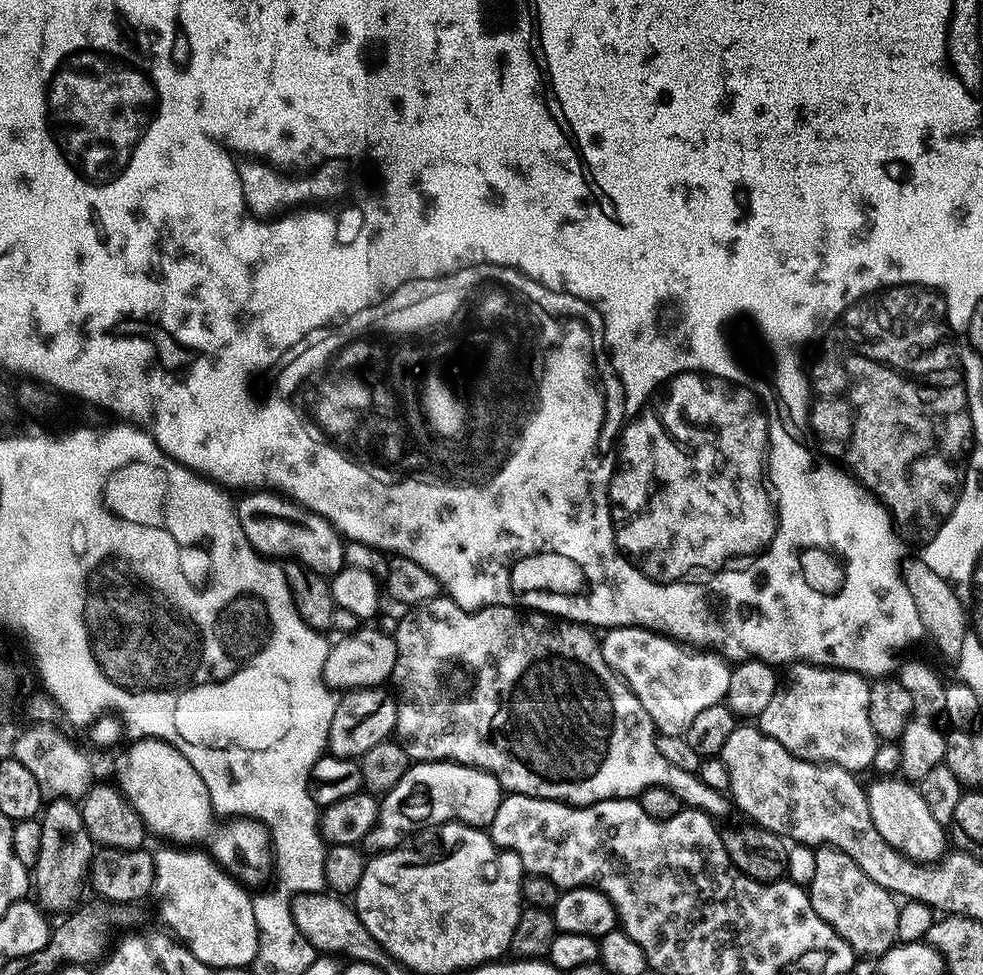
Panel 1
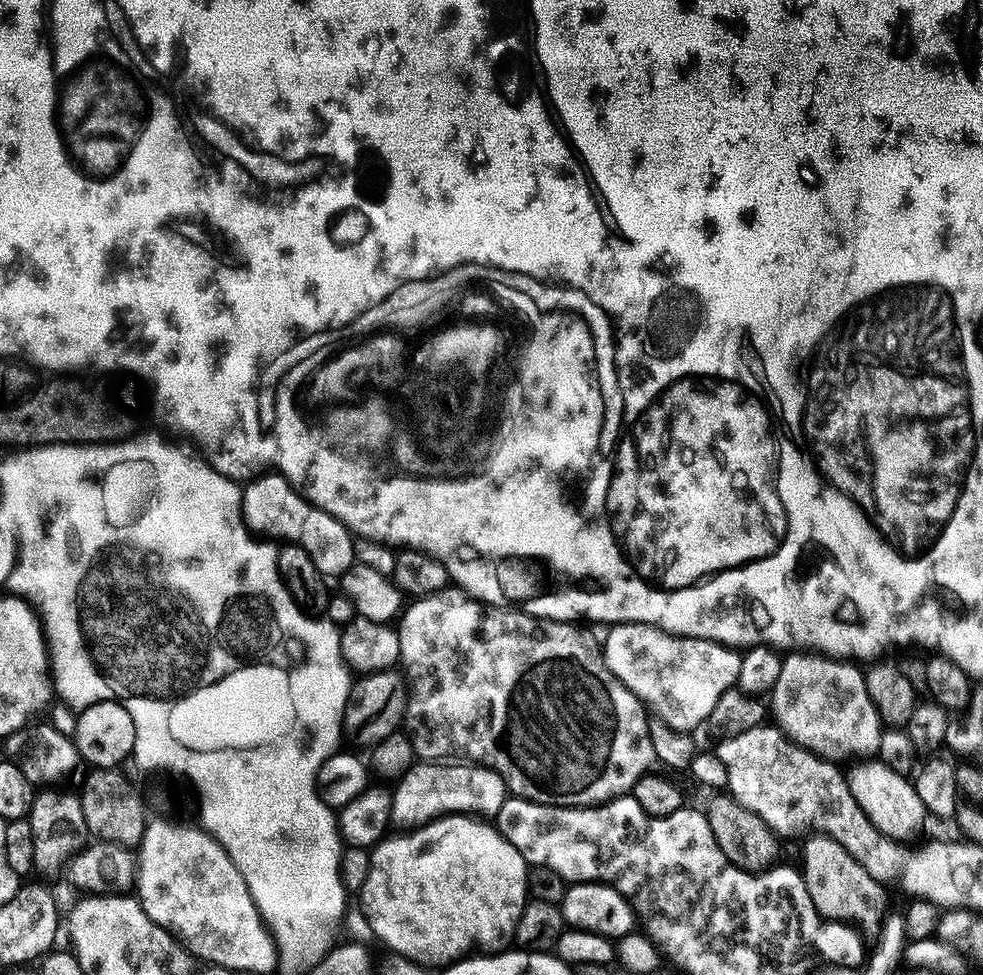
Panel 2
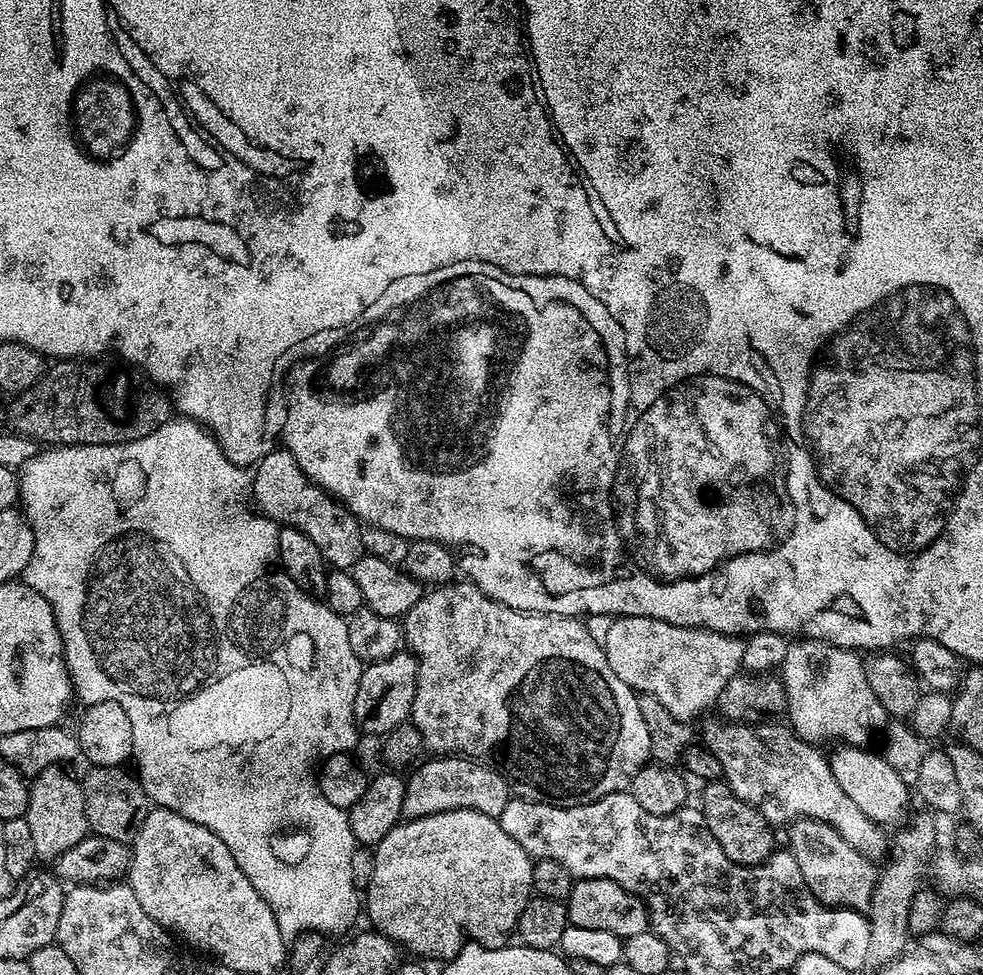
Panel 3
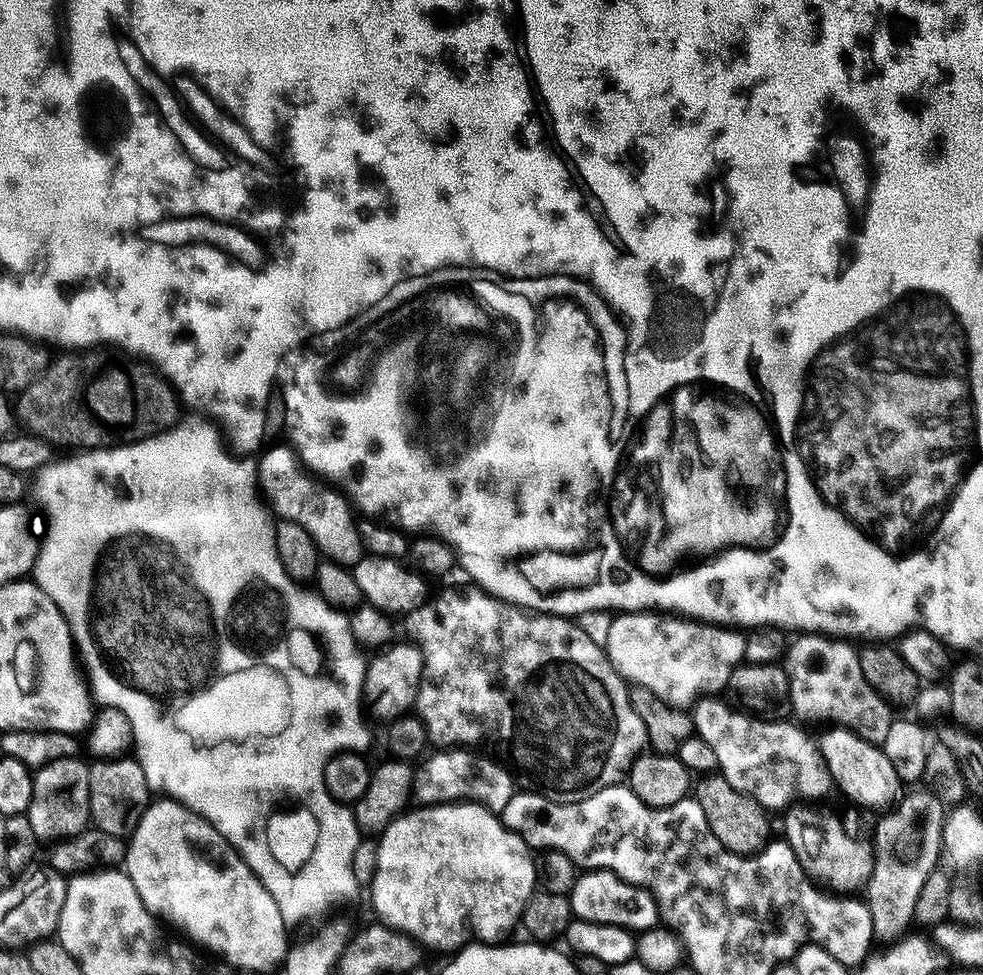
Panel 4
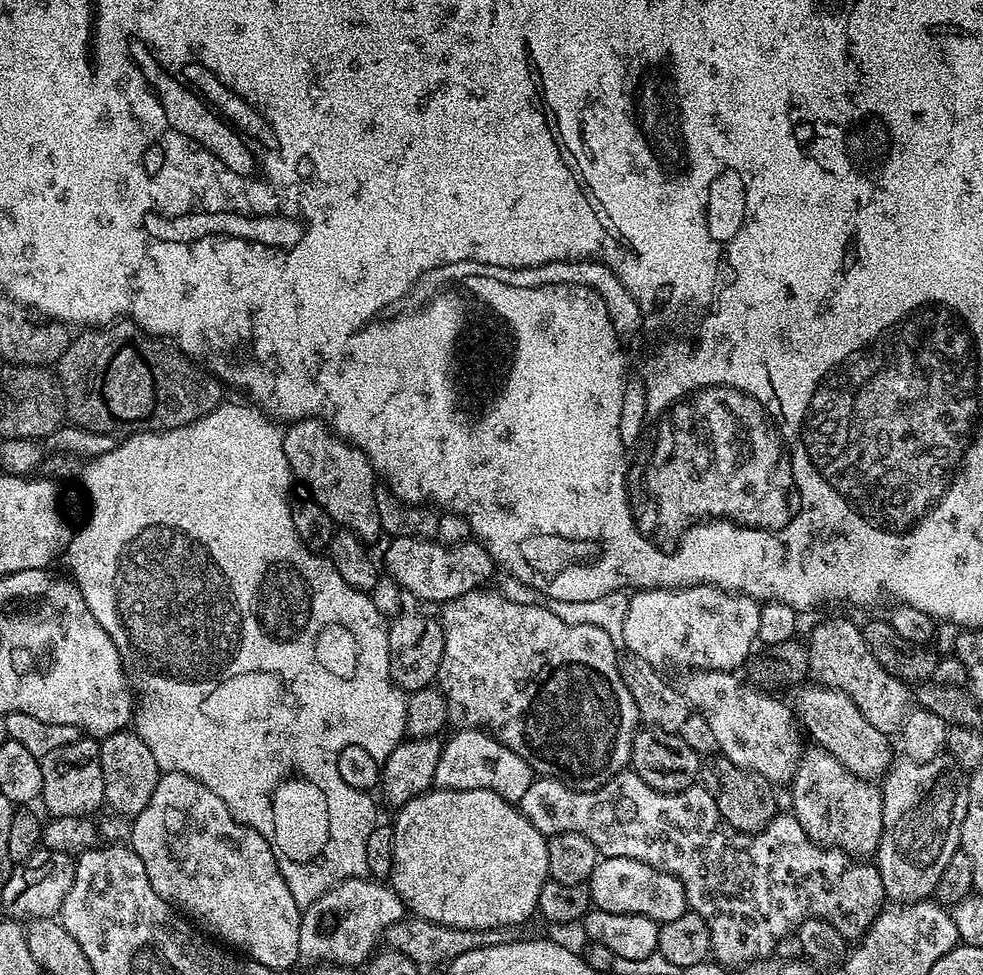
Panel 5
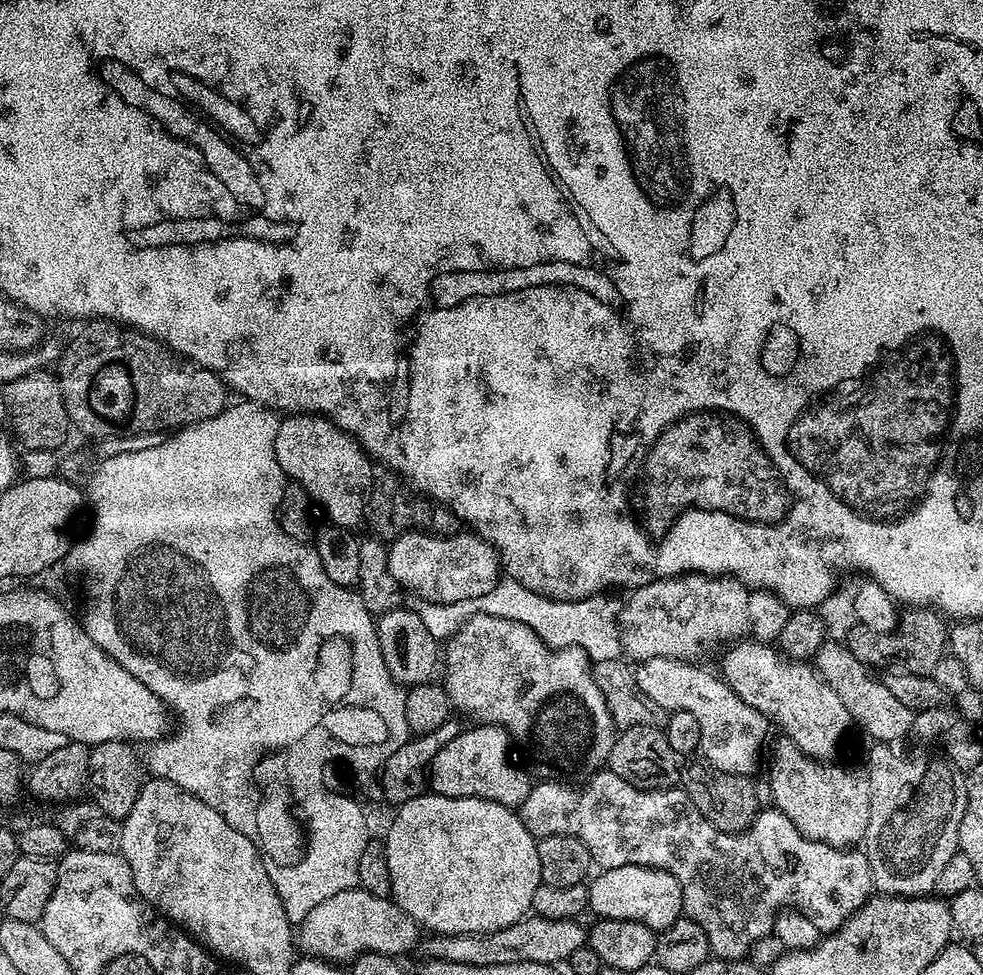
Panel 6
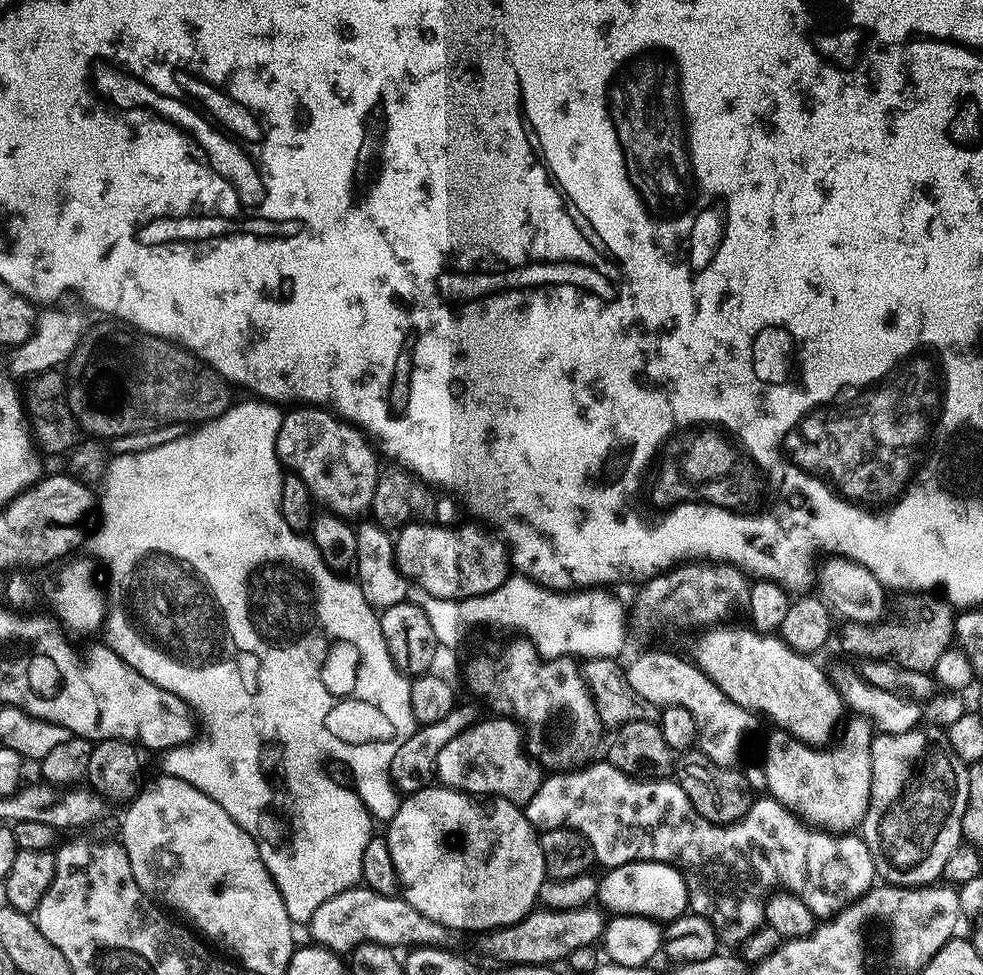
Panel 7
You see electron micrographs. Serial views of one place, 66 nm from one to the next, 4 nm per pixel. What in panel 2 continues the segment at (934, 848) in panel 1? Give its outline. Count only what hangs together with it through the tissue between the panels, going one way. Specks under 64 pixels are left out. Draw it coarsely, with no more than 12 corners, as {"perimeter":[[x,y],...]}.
{"perimeter":[[860,762],[850,794],[883,836],[911,841],[926,821],[907,776]]}

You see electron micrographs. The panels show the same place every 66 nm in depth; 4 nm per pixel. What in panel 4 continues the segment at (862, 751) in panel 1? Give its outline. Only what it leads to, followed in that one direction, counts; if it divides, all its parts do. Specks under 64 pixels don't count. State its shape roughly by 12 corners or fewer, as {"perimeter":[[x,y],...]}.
{"perimeter":[[844,638],[786,648],[786,696],[804,720],[832,720],[882,746],[893,705]]}

